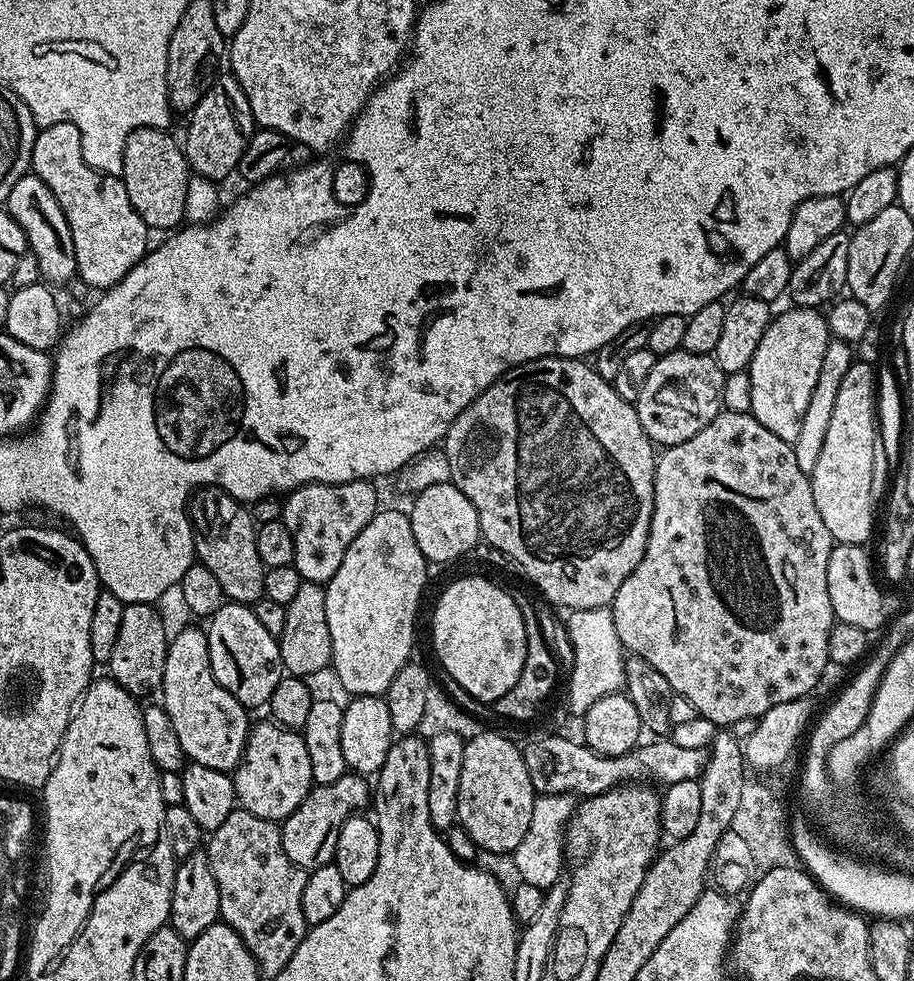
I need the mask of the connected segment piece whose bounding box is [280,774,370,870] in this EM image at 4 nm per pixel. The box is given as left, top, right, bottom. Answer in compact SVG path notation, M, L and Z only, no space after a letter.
M346 774L338 778L338 782L316 784L302 798L302 802L280 824L282 850L286 850L286 858L298 867L311 870L324 864L333 863L338 842L338 830L342 830L342 822L348 816L357 815L370 804L370 784L363 775Z

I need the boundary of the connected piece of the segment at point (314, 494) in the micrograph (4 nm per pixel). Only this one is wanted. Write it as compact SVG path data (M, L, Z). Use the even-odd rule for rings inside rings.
M355 480L341 484L303 484L287 493L282 519L290 538L294 540L294 558L292 567L298 570L301 581L327 585L346 550L358 534L376 517L376 488L372 480Z

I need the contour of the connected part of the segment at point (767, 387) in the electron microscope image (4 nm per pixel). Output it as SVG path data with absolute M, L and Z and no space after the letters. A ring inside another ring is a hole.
M799 306L789 309L781 316L779 313L769 324L766 334L762 334L762 342L758 342L758 350L754 350L754 358L746 371L750 378L752 416L762 422L770 434L778 434L778 438L792 444L798 438L814 382L818 382L818 370L830 333L827 319L817 309Z

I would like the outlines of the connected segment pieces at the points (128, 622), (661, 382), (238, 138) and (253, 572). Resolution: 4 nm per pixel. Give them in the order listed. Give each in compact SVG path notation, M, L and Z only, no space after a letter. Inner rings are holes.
M125 604L122 610L122 627L114 642L114 651L106 665L111 679L122 686L132 696L145 698L159 689L166 666L166 650L170 632L164 629L164 620L155 612L152 604Z
M671 352L654 362L654 370L646 377L646 386L635 402L638 422L656 446L671 446L694 438L698 430L710 426L712 419L722 410L724 371L711 355Z
M231 74L217 75L202 98L190 109L188 118L188 133L184 140L182 136L182 147L189 169L213 182L221 182L228 175L233 175L242 158L242 150L246 150L246 142L250 142L257 127L242 86Z
M201 486L195 491L193 491L190 497L190 503L188 506L188 518L192 522L192 538L190 541L191 547L194 549L194 556L199 563L204 564L206 566L206 570L210 570L210 574L214 574L214 578L218 578L218 583L222 585L222 590L224 591L225 597L229 601L238 603L238 604L246 604L249 606L255 605L256 601L261 599L264 594L264 574L265 567L262 562L262 558L258 558L258 550L256 549L256 530L257 525L255 523L252 524L252 516L247 512L245 505L241 503L241 501L236 500L230 495L229 492L224 492L221 488L213 488L211 486Z

